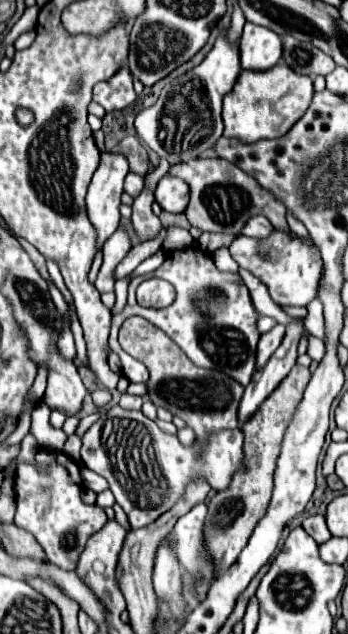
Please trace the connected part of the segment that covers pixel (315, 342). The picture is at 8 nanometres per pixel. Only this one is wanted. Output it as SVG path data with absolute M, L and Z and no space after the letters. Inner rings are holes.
M310 336L310 346L308 346L308 356L312 358L312 360L316 360L316 362L320 362L320 358L324 358L324 342L322 340L318 340L318 338L314 338L314 336Z

